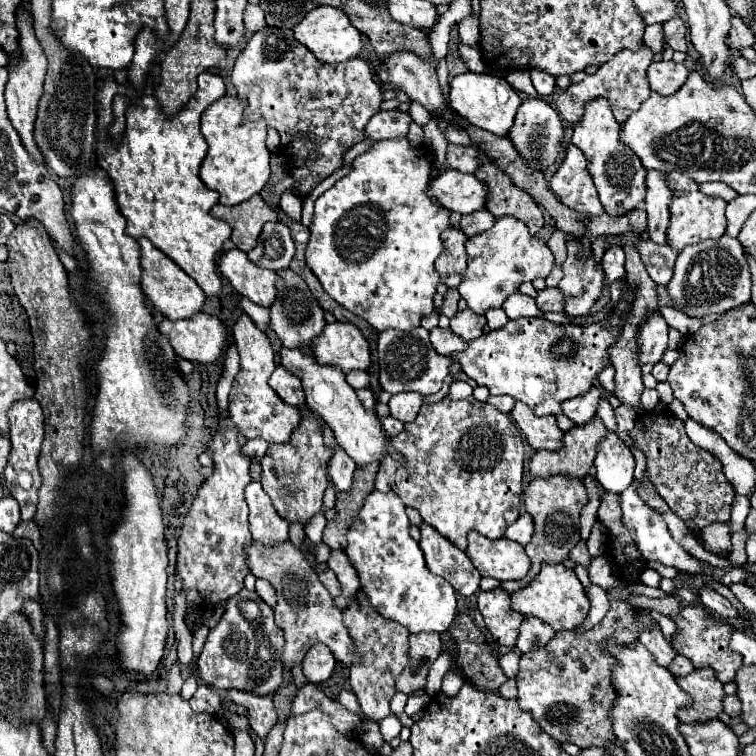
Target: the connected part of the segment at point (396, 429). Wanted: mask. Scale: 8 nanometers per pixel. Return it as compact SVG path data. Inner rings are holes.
M387 416L387 418L381 420L381 428L383 428L383 432L385 432L387 436L397 436L397 434L403 430L403 422L395 420L393 416Z

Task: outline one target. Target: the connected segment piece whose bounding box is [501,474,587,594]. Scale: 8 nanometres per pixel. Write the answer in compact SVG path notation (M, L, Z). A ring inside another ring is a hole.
M549 476L549 478L533 478L525 488L525 510L531 514L535 522L535 532L531 542L525 546L527 556L531 558L531 570L529 574L519 582L501 582L501 588L509 594L513 590L519 590L527 582L535 578L543 562L563 562L569 554L569 550L579 542L579 514L583 506L587 504L587 488L583 480L571 478L571 476Z

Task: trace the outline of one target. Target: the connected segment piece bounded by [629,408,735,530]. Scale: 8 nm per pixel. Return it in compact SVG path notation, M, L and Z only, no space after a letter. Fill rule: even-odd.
M667 408L641 412L635 418L635 426L629 430L629 436L635 448L645 452L647 476L657 494L681 520L691 522L695 530L699 526L703 528L713 522L729 520L735 490L725 478L719 458L713 456L709 450L695 446L685 434L683 422L673 412L669 412Z

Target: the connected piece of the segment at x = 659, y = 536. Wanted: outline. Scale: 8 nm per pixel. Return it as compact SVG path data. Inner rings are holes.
M629 486L621 494L621 522L623 522L623 526L627 530L633 530L633 544L637 546L637 550L641 552L641 556L645 560L657 560L657 562L661 562L665 566L673 566L673 568L677 568L681 572L687 572L687 574L695 574L695 572L701 570L701 566L705 566L705 562L701 562L701 560L693 558L691 554L687 554L683 550L683 546L671 538L671 534L669 534L669 530L667 530L667 526L663 522L663 516L657 510L649 508L637 496L635 486Z

